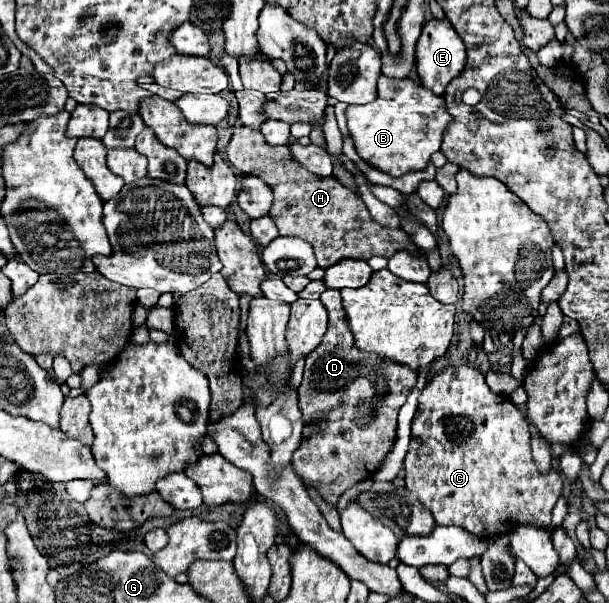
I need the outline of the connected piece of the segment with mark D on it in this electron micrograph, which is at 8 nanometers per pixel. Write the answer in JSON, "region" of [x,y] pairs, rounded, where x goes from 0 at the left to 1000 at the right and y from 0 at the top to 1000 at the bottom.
{"region":[[[537,479],[525,491],[525,499],[540,516],[540,546],[527,572],[517,582],[511,582],[501,595],[501,619],[491,642],[491,675],[498,682],[501,705],[494,741],[484,748],[478,771],[484,784],[504,804],[517,808],[537,834],[553,837],[557,824],[570,811],[599,794],[609,794],[629,774],[652,728],[652,685],[668,665],[668,652],[685,632],[685,615],[665,605],[629,599],[619,589],[586,582],[580,556],[567,536],[567,516],[560,509],[557,483]]]}

